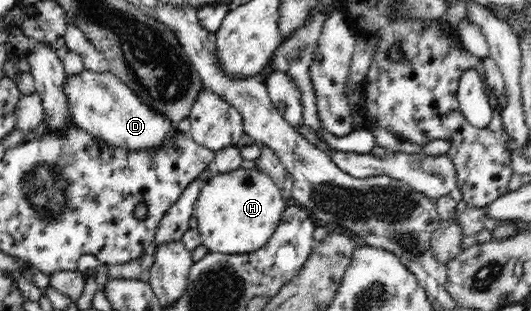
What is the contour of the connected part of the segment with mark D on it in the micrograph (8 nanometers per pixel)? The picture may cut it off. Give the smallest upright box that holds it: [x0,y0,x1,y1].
[64,68,178,149]

